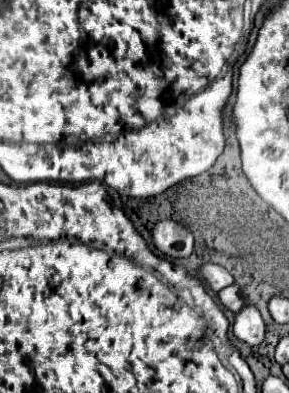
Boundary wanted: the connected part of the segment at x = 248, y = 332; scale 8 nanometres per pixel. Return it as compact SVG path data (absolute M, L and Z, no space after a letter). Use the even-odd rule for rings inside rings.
M251 305L235 313L233 335L247 345L259 345L265 339L265 323L261 319L261 313Z

